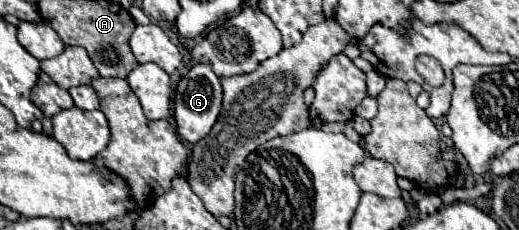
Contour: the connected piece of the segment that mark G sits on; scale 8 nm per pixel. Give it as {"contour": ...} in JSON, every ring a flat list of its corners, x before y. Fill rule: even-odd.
{"contour":[[198,63,194,65,178,83,176,87,176,97,174,97,174,119,176,119,176,131,180,135,182,141,188,143,198,143,200,139,204,139,212,125,218,119,222,107,222,85,220,79,216,77,216,73,210,69,210,65]]}

